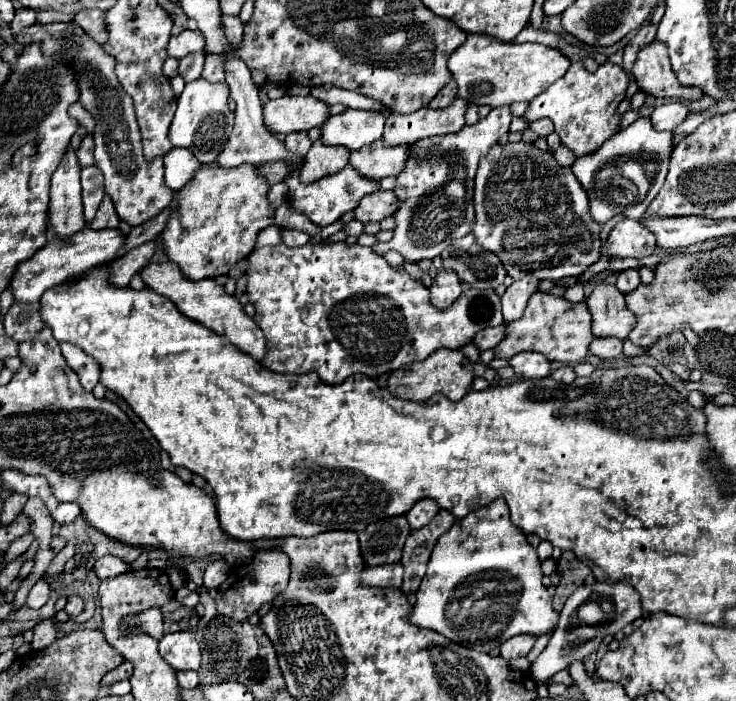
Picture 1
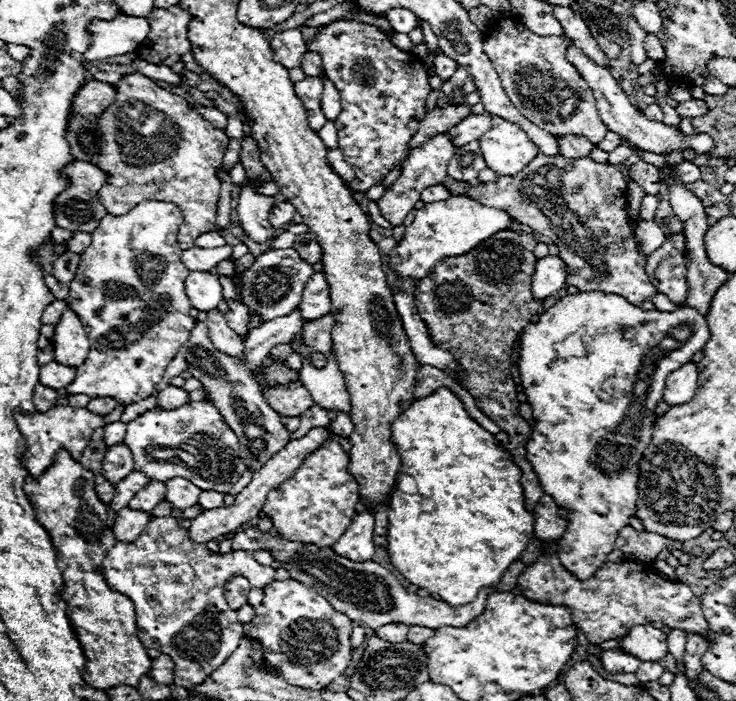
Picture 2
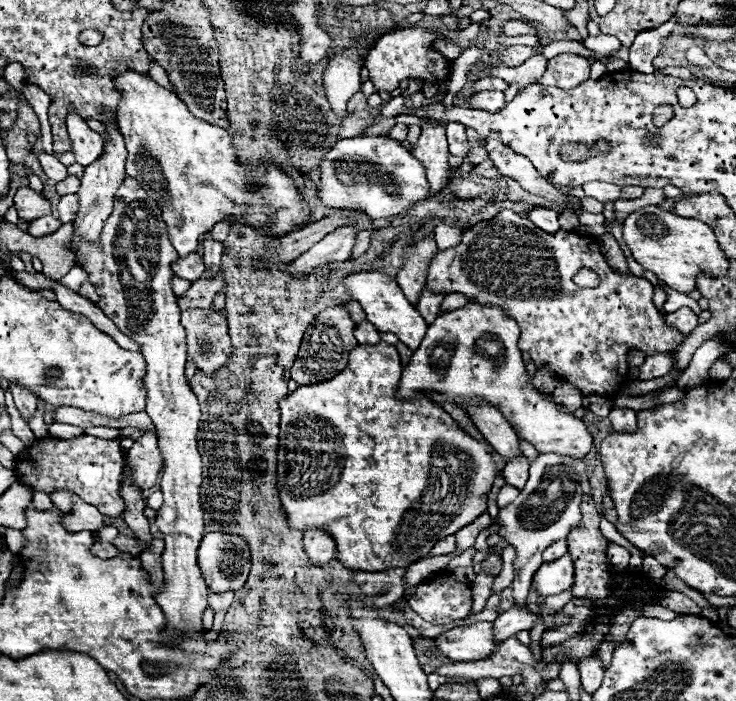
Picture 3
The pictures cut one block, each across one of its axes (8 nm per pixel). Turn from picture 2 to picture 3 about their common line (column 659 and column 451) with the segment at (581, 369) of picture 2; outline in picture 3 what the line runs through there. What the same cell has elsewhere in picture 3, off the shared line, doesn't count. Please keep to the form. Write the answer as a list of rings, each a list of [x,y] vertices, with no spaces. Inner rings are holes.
[[[470,302],[464,308],[444,312],[428,326],[420,348],[404,366],[396,396],[398,400],[410,400],[414,396],[430,396],[430,390],[434,390],[458,408],[464,408],[460,404],[464,400],[484,400],[496,406],[516,434],[542,454],[554,452],[560,456],[584,458],[592,448],[590,432],[580,418],[566,412],[550,394],[542,394],[534,388],[528,380],[518,338],[520,328],[516,320],[506,316],[502,308],[488,308]]]

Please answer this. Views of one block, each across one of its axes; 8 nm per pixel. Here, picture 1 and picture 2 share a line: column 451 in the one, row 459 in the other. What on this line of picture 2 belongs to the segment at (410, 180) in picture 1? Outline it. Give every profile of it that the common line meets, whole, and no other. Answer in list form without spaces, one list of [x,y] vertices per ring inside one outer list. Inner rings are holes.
[[[190,402],[182,408],[174,410],[160,410],[152,408],[132,422],[128,422],[124,444],[130,446],[136,462],[136,470],[150,476],[150,480],[166,482],[170,478],[186,478],[194,482],[202,490],[216,490],[216,492],[230,492],[232,486],[238,482],[238,478],[246,472],[246,464],[240,456],[240,440],[232,432],[232,428],[224,422],[218,408],[210,402]],[[202,434],[202,436],[196,436]],[[160,448],[172,448],[172,450],[184,450],[192,454],[198,460],[198,468],[188,466],[180,458],[172,460],[158,460],[154,456],[154,450]]]

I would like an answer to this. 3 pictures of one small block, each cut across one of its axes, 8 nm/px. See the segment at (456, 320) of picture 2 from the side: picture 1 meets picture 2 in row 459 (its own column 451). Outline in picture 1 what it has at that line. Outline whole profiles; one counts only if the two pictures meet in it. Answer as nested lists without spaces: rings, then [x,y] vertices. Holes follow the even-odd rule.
[[[440,510],[430,520],[430,524],[410,532],[410,536],[406,540],[406,546],[402,550],[402,560],[400,560],[400,564],[404,568],[404,582],[402,582],[402,592],[404,594],[410,594],[410,592],[418,590],[422,574],[426,572],[426,562],[432,554],[432,548],[434,548],[436,540],[446,530],[450,530],[454,520],[456,518],[448,510]]]

